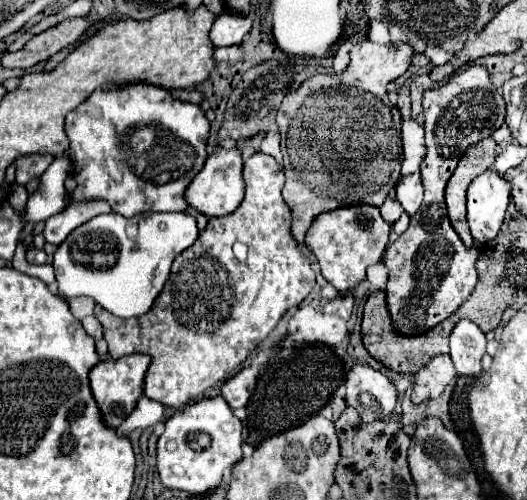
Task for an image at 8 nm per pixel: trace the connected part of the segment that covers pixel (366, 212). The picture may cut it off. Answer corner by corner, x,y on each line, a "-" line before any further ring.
354,205
344,209
334,209
332,213
322,213
316,217
314,227
308,231
306,245
316,255
320,263
320,271
324,279
346,293
354,289
366,277
366,269
374,265
388,245
390,223
386,223
376,207
370,205

